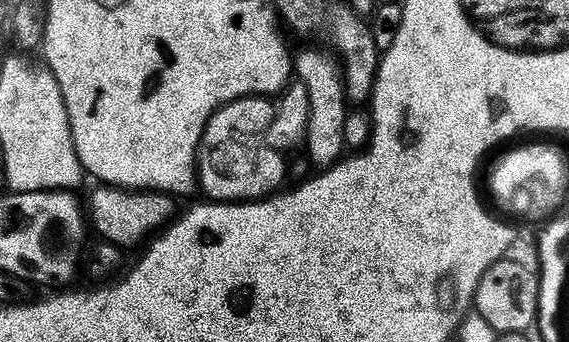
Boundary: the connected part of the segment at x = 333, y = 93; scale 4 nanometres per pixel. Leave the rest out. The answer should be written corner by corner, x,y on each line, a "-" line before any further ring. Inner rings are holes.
318,48
296,52
292,68
295,77
308,90
309,116
304,139
304,149
316,168
329,167
338,162
345,151
344,118
348,111
345,98
341,64
333,53
-
342,152
342,153
341,153

